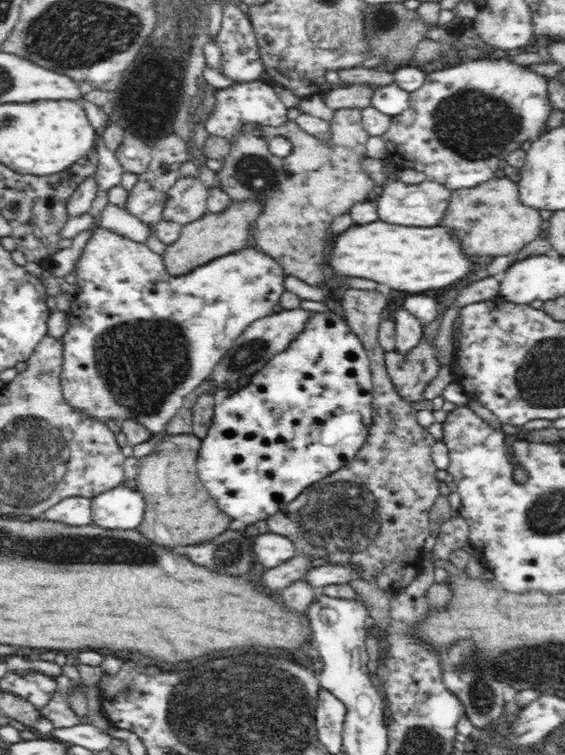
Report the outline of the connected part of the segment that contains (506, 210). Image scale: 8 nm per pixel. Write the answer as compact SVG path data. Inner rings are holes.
M490 178L474 188L451 191L449 205L439 225L448 226L454 234L458 234L458 238L466 242L466 250L474 256L514 256L538 238L543 221L539 210L524 206L518 200L518 183L509 178Z

